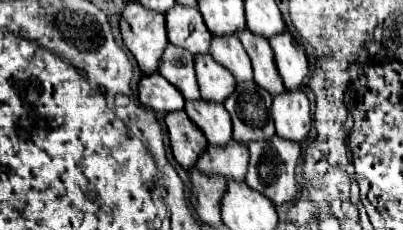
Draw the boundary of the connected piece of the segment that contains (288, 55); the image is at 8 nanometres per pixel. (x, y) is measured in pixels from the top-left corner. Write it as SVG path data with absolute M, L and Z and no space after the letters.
M290 32L280 34L280 38L272 38L270 46L274 50L276 68L284 80L286 90L300 90L304 78L308 76L308 58L304 46L294 40Z

